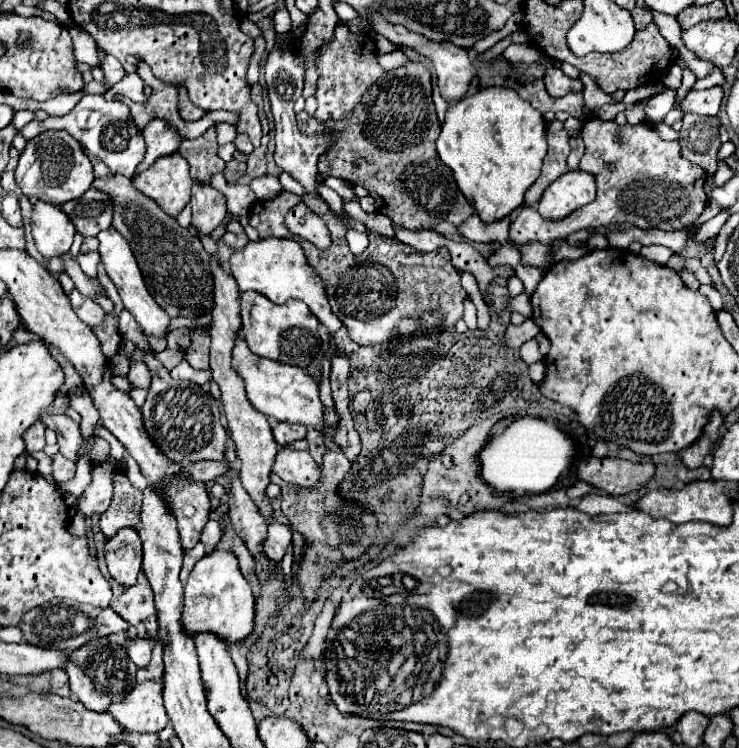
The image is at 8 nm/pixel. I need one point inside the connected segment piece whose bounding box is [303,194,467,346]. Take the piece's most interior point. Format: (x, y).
(370, 292)

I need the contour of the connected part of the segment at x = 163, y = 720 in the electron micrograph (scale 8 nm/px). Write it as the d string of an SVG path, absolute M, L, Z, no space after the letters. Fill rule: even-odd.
M161 680L137 684L125 700L109 706L109 714L129 732L161 732L169 724L161 702Z

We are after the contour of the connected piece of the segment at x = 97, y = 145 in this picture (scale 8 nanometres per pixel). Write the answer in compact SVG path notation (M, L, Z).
M85 94L77 106L65 116L49 116L45 120L31 120L21 134L31 140L33 136L45 130L67 130L75 140L79 140L91 156L101 158L113 174L123 174L133 178L137 164L145 156L145 140L141 138L141 130L135 126L133 118L127 118L127 106L123 102L107 102L103 96Z

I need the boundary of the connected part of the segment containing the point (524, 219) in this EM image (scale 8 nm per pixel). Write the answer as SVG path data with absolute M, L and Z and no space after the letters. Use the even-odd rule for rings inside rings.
M591 116L583 124L583 142L585 154L579 168L593 174L597 180L595 202L581 206L577 212L561 220L545 220L535 208L523 206L509 228L511 246L521 248L527 246L527 242L553 246L577 230L625 222L637 228L683 230L701 216L701 208L705 208L707 202L707 194L703 190L705 172L701 166L691 164L681 156L681 146L677 140L661 140L657 130L647 124L625 124L623 128L617 128L613 120L603 122L597 116Z

